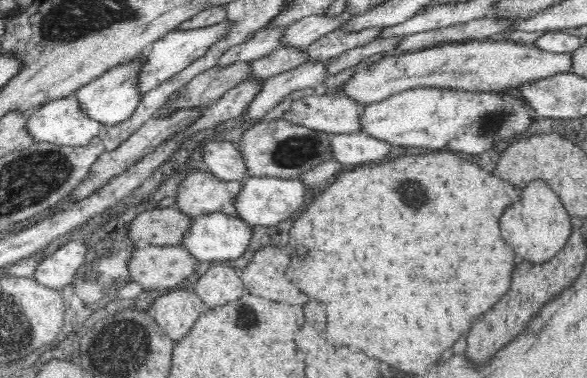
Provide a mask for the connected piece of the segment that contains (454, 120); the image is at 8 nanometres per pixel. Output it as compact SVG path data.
M417 88L364 105L360 125L369 136L391 145L421 146L439 151L459 150L468 155L479 155L492 148L493 142L507 142L525 132L535 119L527 115L530 109L517 93Z

